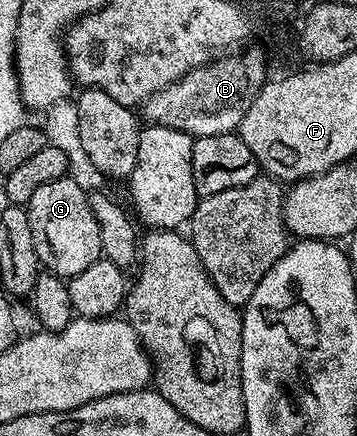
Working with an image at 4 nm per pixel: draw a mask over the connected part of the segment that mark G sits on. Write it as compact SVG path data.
M63 177L34 189L34 197L30 197L26 205L41 268L65 281L89 269L102 255L98 217L94 217L94 209L90 209L89 192L70 178Z

